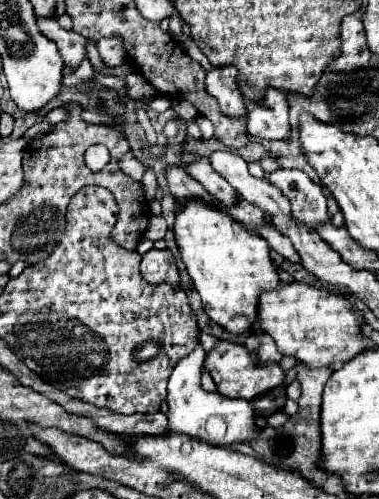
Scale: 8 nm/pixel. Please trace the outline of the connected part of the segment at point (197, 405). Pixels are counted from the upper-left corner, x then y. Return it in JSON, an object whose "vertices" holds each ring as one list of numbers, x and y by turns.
{"vertices":[[198,344,196,350,176,364,168,382,168,432,186,434,204,442,230,446,236,442,250,442,258,436,254,426,254,410,246,400,232,400,218,392,206,392,200,384,200,368,204,362,204,348]]}

